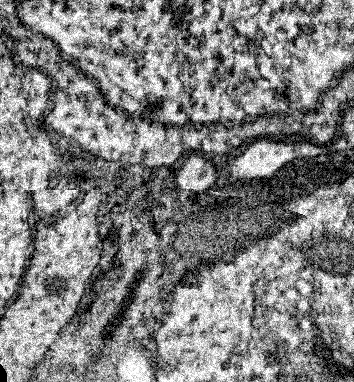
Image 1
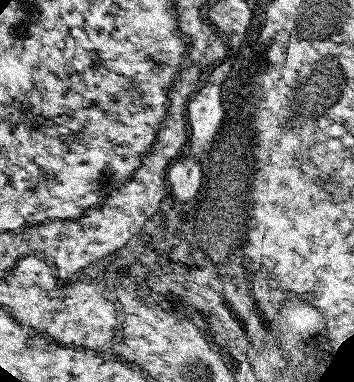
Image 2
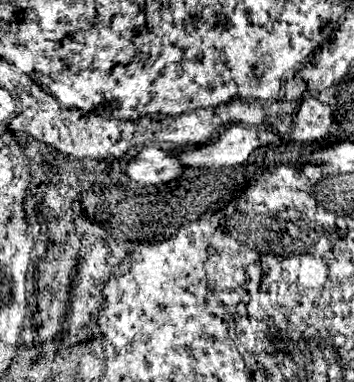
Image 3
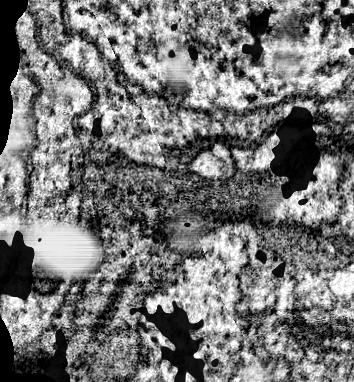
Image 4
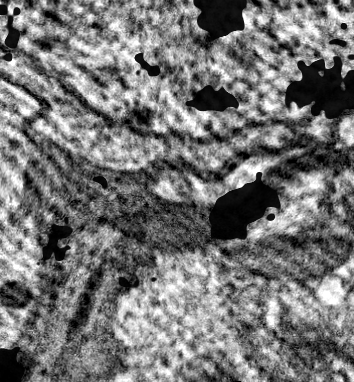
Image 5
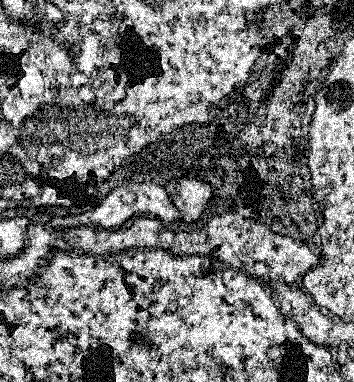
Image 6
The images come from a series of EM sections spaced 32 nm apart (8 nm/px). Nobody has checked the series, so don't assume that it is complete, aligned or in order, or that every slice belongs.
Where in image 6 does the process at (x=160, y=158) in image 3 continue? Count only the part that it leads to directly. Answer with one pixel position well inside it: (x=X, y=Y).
(x=188, y=196)

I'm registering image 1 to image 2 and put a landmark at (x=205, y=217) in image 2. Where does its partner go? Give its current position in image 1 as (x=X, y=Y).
(x=207, y=218)

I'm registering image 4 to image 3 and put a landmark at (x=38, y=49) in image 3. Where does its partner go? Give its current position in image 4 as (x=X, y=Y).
(x=120, y=16)

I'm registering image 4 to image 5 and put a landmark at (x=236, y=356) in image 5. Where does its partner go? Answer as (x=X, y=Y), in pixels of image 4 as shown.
(x=250, y=369)

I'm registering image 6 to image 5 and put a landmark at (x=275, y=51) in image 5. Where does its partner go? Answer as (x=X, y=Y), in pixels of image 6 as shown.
(x=71, y=330)

